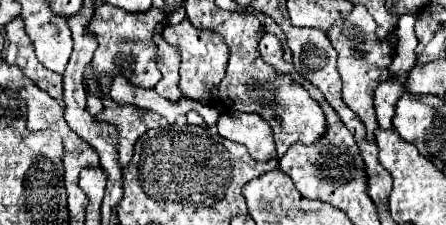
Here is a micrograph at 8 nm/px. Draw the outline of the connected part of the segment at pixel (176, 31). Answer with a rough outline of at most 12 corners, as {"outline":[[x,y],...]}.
{"outline":[[184,20],[162,38],[180,50],[184,98],[212,104],[228,46]]}

